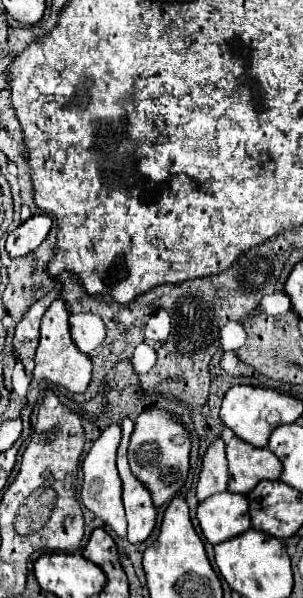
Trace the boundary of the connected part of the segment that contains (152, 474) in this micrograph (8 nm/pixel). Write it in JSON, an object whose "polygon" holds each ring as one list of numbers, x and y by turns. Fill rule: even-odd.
{"polygon":[[149,408,141,412,139,418,135,420,135,430,131,434,127,458,133,476,151,492,153,504,157,508,169,502,175,496,175,492,179,492,181,486,185,484,189,470,189,450,191,450,189,432,165,410]]}

